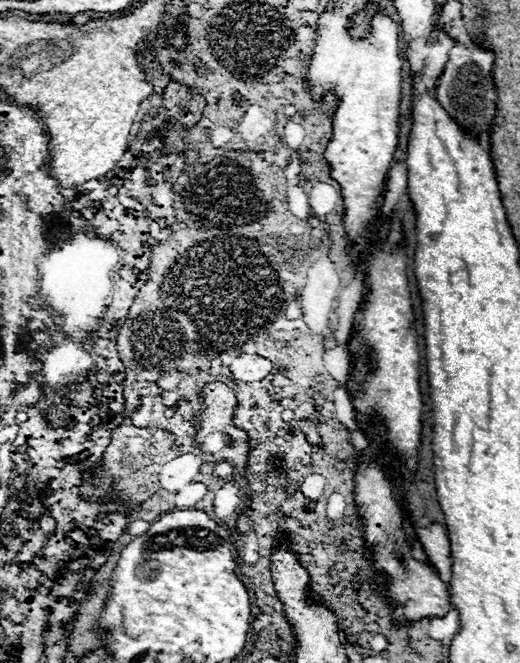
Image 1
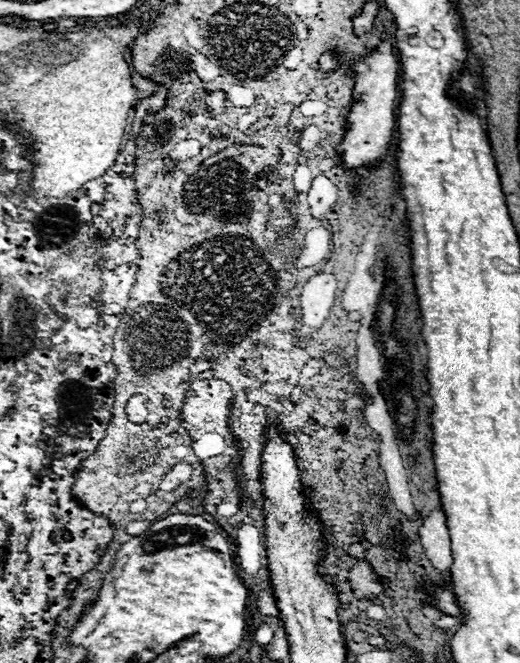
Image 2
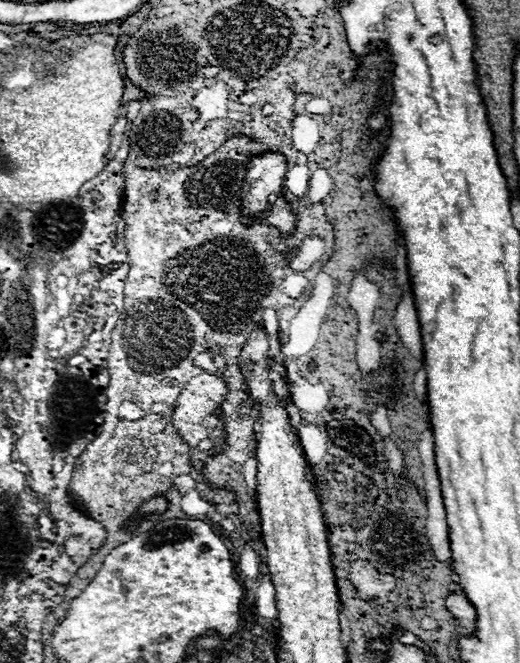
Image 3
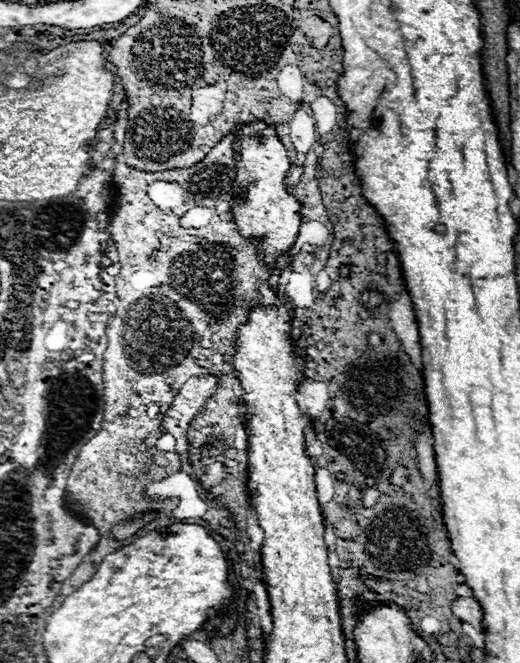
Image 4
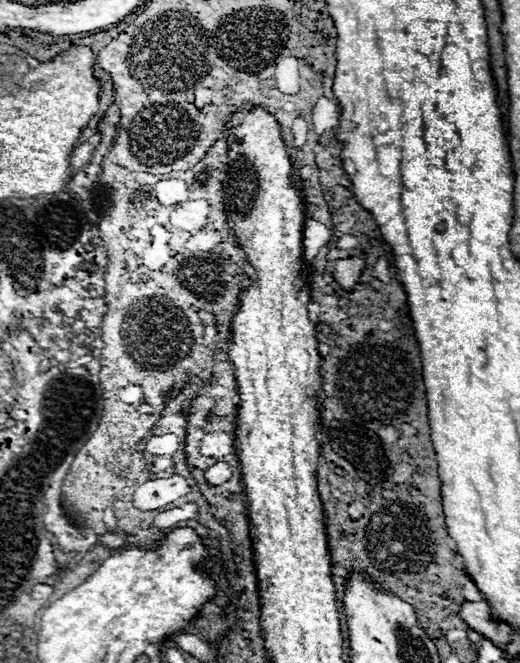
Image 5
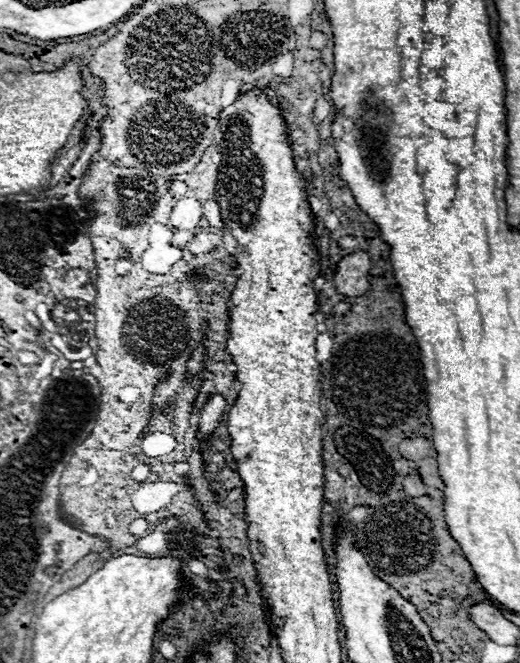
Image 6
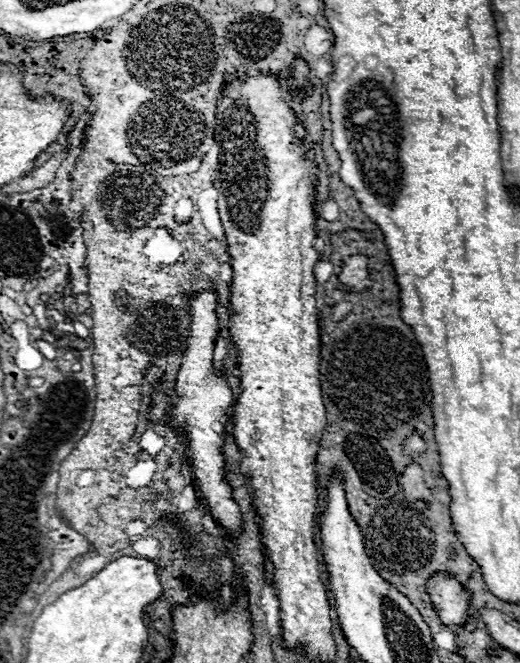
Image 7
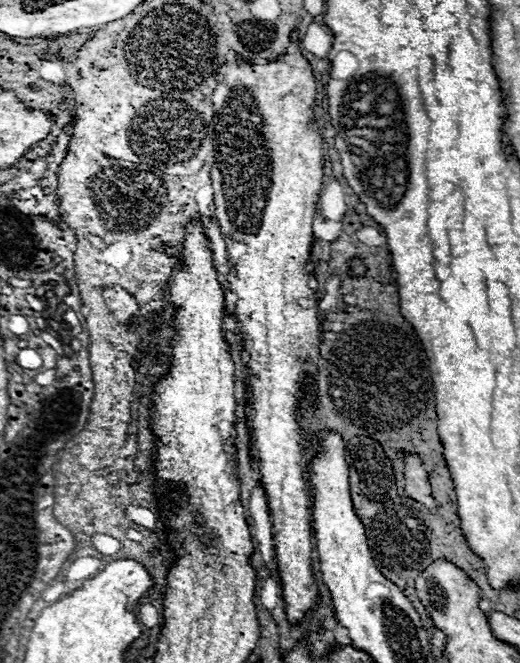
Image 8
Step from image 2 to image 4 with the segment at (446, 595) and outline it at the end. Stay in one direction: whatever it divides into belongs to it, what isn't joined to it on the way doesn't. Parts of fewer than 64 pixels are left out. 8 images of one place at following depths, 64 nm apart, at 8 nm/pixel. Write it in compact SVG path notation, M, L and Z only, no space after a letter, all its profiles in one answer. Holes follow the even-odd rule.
M456 598L452 602L452 614L462 622L470 622L474 628L482 632L482 608L478 602L474 602L474 598L464 598L464 600Z

